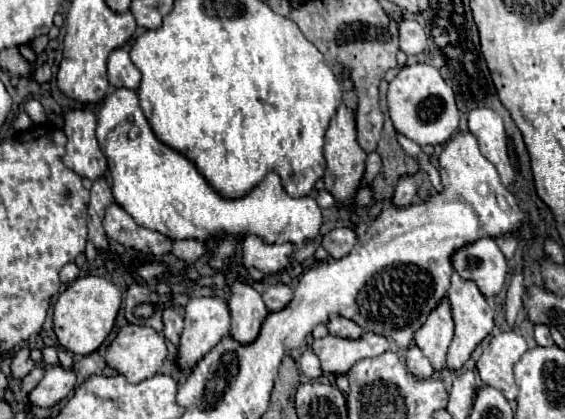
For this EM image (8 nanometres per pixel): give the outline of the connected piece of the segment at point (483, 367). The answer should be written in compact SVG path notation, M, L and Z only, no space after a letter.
M512 330L500 332L492 336L488 348L478 358L476 372L480 374L486 386L500 390L512 402L516 400L516 392L518 392L512 376L512 368L526 350L528 350L526 340L520 334Z

